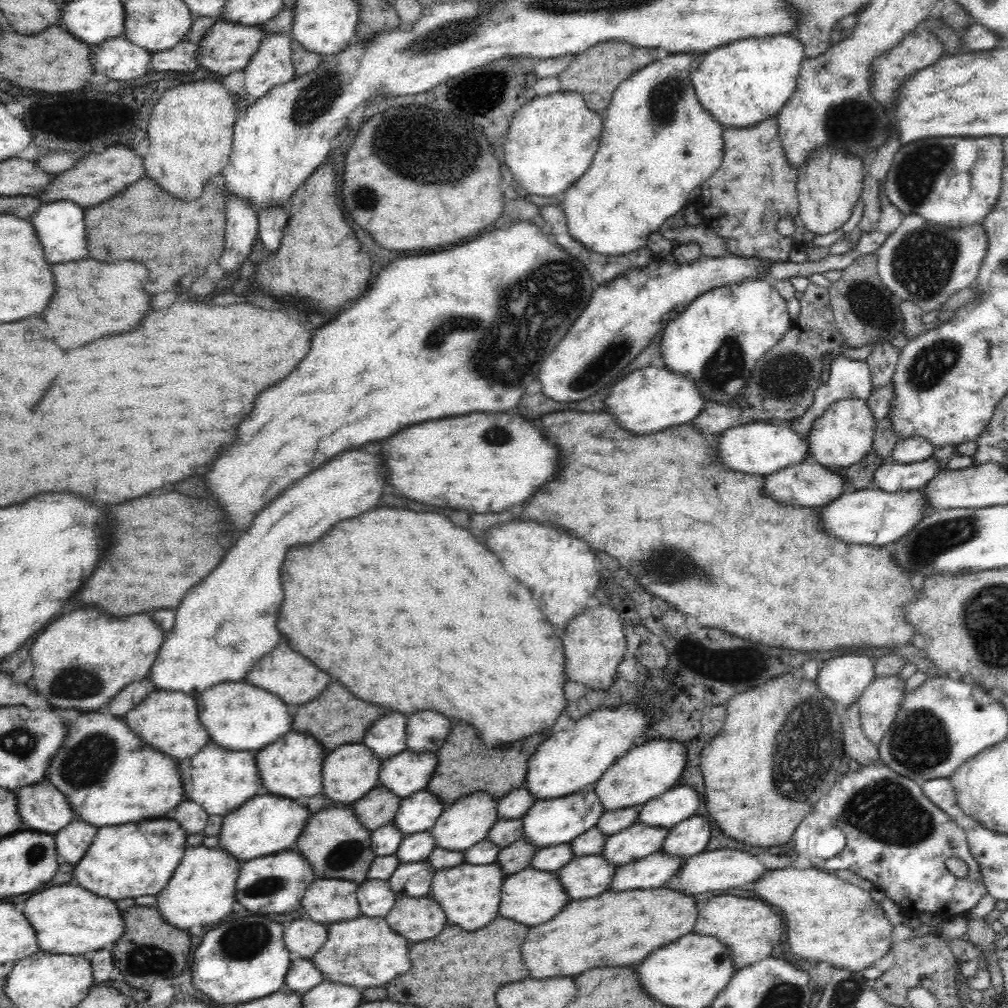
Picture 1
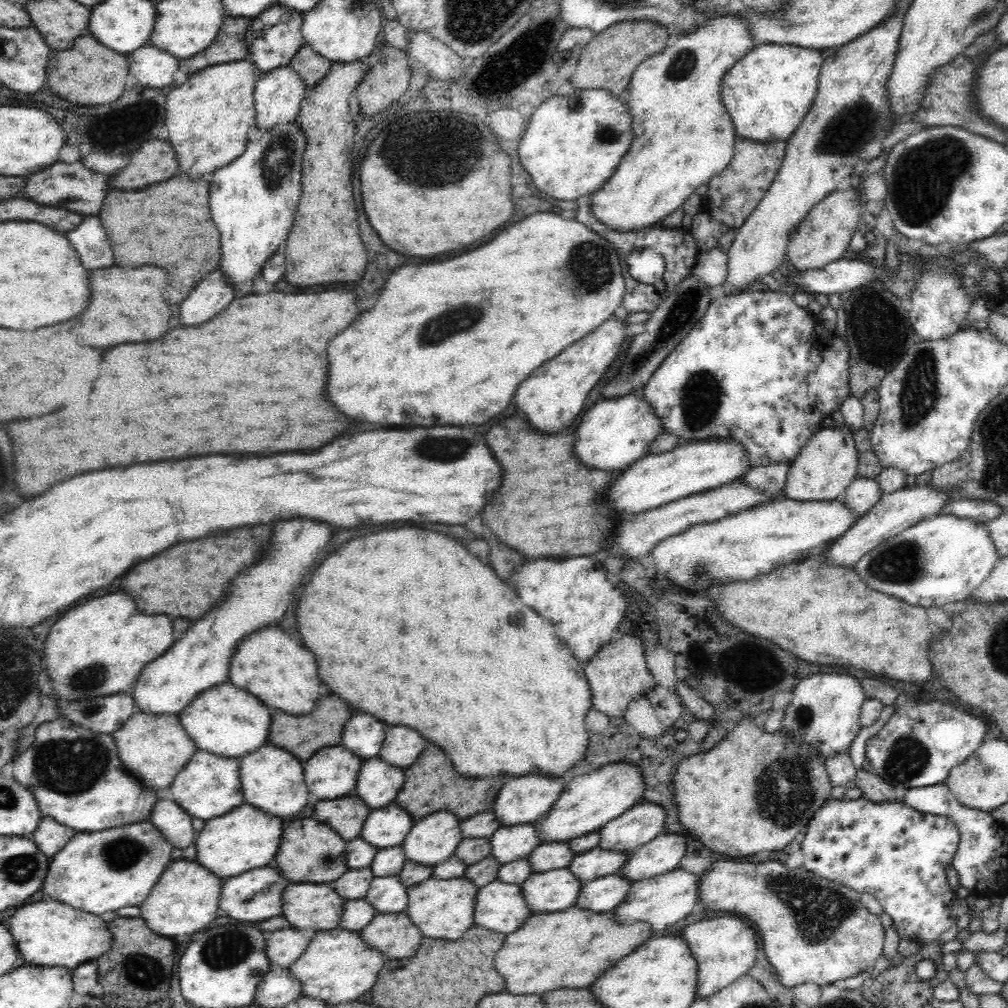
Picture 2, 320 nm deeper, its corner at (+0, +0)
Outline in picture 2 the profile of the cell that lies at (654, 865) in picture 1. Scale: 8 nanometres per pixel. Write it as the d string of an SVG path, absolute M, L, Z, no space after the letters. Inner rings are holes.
M618 873L592 880L580 886L574 906L594 913L612 911L624 900L631 884Z

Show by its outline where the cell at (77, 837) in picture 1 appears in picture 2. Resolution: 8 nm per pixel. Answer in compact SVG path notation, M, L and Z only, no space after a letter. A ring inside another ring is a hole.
M41 817L30 838L38 850L51 858L76 834L75 830L57 823L50 817Z

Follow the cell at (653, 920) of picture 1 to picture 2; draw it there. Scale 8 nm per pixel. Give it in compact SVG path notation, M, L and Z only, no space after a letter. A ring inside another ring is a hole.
M574 906L560 912L534 913L524 920L516 932L512 932L510 936L506 936L502 948L498 950L498 954L496 954L496 958L494 958L494 966L496 966L496 970L500 972L500 976L504 978L504 982L506 982L506 990L508 990L510 994L514 994L514 996L516 996L516 994L544 994L544 992L550 992L550 990L556 990L556 988L584 988L584 986L592 984L606 968L610 968L612 964L616 964L620 958L624 958L626 954L630 954L634 948L638 948L642 942L646 942L650 937L650 924L646 922L635 922L627 925L616 923L611 911L594 913Z

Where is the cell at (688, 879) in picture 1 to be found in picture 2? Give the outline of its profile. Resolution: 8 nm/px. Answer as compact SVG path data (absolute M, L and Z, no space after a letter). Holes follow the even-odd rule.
M675 869L672 872L662 874L650 880L634 882L628 888L626 896L612 912L612 917L616 923L632 924L635 922L646 922L650 924L650 936L656 937L658 934L664 935L664 932L686 918L692 908L696 906L698 898L699 876L690 872Z

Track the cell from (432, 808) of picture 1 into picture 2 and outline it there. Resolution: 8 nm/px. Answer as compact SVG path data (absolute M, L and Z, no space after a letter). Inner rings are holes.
M393 801L366 816L358 837L374 845L376 850L400 846L413 823L412 817Z

